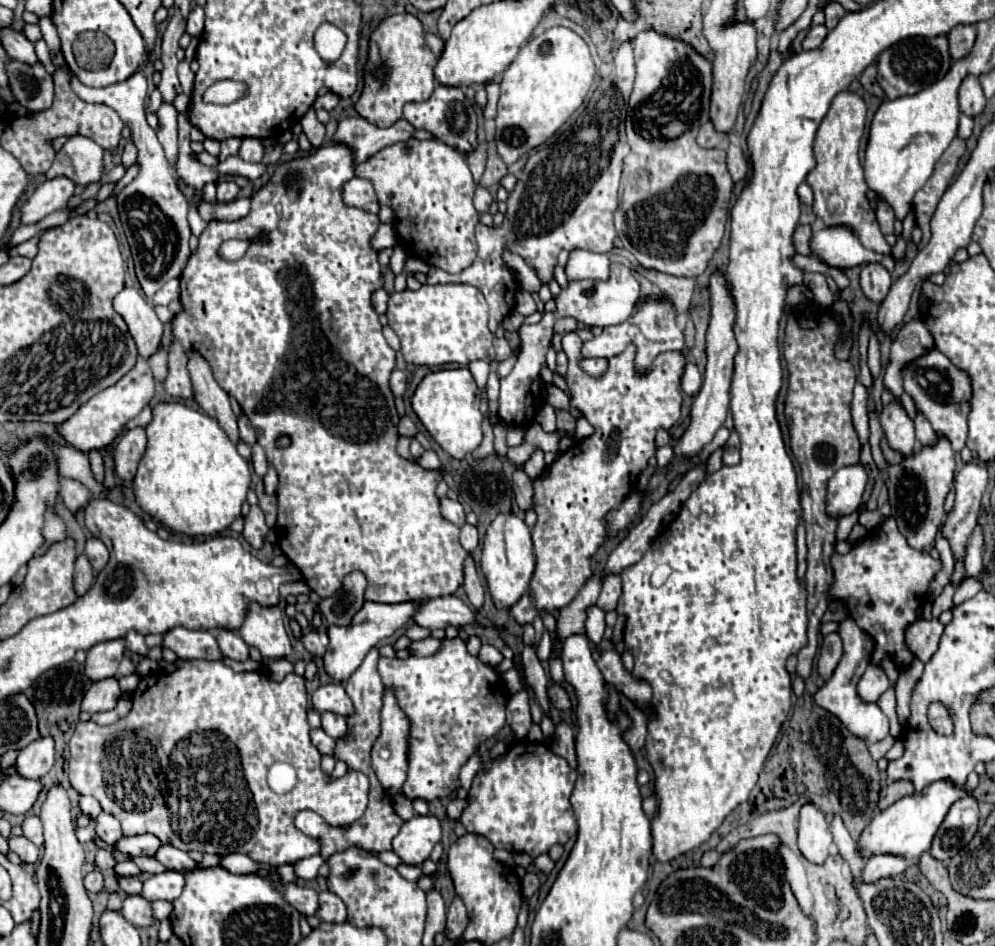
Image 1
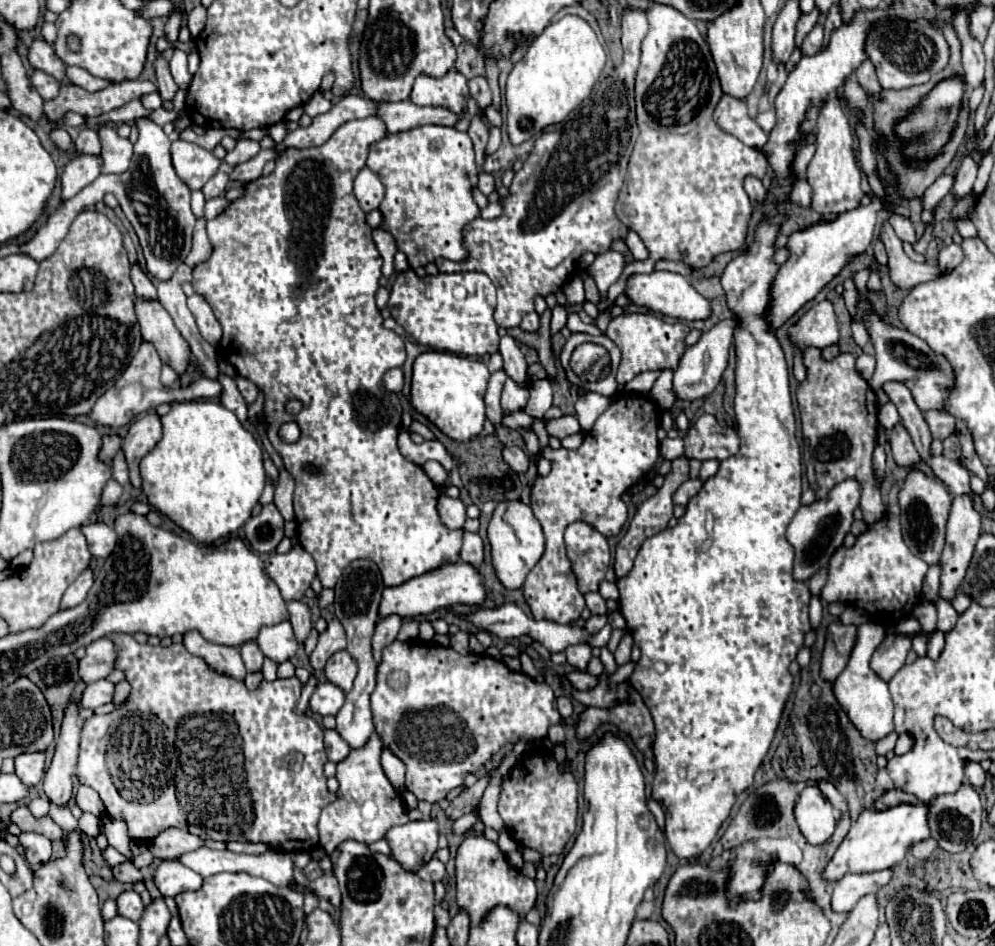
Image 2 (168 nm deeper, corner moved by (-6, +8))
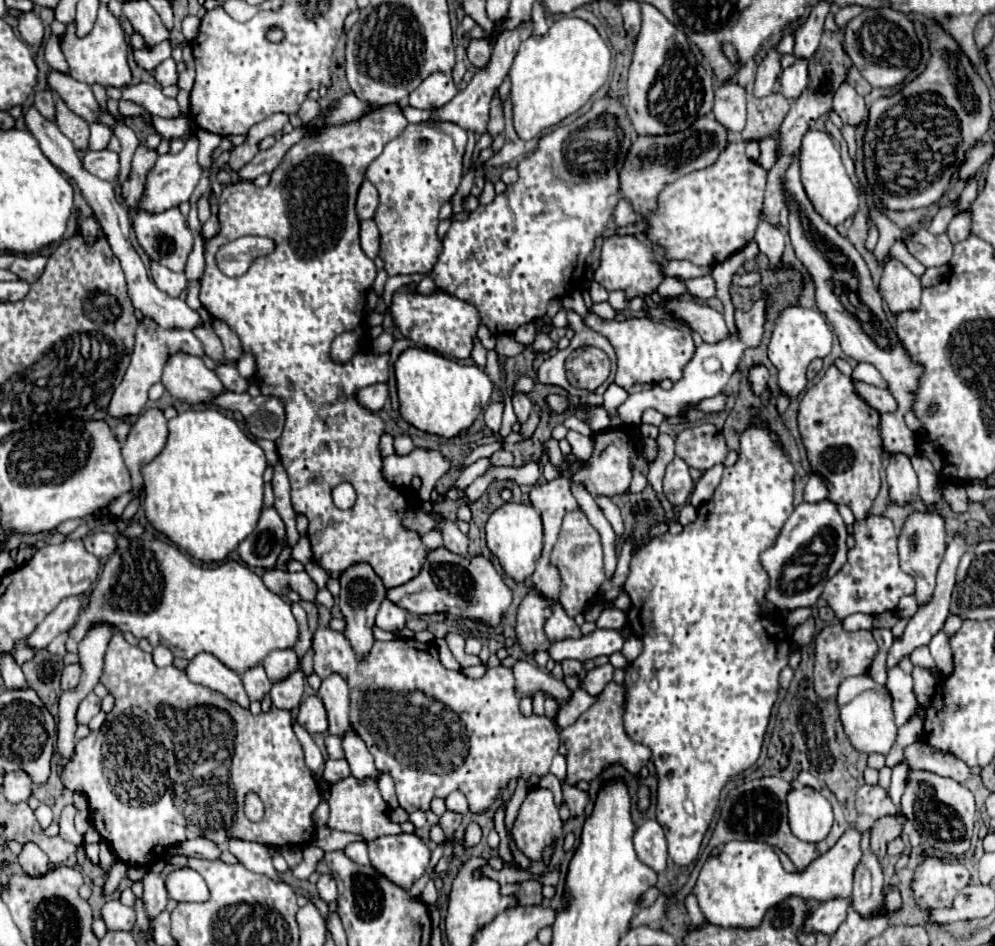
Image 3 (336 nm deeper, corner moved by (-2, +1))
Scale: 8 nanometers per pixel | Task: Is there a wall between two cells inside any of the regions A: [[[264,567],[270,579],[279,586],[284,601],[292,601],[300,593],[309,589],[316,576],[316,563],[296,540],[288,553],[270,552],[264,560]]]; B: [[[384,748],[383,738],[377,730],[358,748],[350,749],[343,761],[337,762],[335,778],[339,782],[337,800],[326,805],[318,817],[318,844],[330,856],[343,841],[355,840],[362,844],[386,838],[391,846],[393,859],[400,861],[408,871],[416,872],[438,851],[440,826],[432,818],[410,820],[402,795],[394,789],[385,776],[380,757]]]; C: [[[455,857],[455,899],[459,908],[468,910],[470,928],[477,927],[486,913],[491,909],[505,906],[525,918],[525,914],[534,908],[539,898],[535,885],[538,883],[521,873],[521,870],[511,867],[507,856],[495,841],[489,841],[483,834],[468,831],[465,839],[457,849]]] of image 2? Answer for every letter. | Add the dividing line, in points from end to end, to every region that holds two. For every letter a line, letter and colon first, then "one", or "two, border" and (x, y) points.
A: one
B: two, border (410, 820), (394, 826), (387, 833), (386, 837)
C: one

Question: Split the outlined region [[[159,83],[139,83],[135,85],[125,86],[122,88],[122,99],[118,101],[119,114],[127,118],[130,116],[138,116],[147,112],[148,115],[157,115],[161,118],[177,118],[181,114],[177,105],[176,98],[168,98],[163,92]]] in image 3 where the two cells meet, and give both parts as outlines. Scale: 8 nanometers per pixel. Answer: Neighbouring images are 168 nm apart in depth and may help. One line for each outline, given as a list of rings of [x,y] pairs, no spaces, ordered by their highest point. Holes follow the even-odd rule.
[[[139,83],[122,88],[122,100],[128,100],[144,108],[148,115],[161,118],[177,118],[181,114],[176,98],[168,98],[159,83]]]
[[[120,99],[118,101],[119,104],[119,114],[121,114],[122,117],[127,118],[130,116],[138,116],[142,115],[146,112],[144,108],[141,108],[141,106],[137,106],[137,104],[133,104],[133,102],[129,102],[128,100],[122,100]]]

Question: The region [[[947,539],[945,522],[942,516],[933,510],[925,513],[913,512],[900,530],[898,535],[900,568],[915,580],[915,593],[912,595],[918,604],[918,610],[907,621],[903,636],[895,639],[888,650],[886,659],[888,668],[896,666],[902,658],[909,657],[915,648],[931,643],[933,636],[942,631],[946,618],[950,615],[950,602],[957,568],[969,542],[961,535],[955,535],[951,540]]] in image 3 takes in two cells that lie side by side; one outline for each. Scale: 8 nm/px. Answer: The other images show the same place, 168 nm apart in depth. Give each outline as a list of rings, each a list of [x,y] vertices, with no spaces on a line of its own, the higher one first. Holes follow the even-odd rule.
[[[933,510],[925,513],[920,511],[913,512],[900,530],[898,535],[900,568],[915,580],[915,593],[912,595],[918,607],[928,604],[933,599],[938,568],[942,564],[946,547],[948,546],[947,539],[945,522],[942,516]]]
[[[955,535],[951,540],[947,540],[948,546],[946,547],[946,552],[942,564],[939,565],[938,574],[936,576],[936,586],[933,591],[933,599],[931,599],[928,604],[918,607],[917,612],[914,616],[907,621],[907,627],[905,627],[904,634],[901,638],[895,639],[893,645],[888,650],[886,665],[888,668],[896,666],[899,660],[904,657],[909,657],[911,652],[915,648],[920,648],[920,646],[926,646],[931,643],[931,639],[938,632],[942,631],[943,625],[945,625],[946,618],[949,617],[950,613],[950,602],[953,592],[953,587],[956,582],[956,572],[958,565],[960,564],[961,557],[964,552],[966,552],[966,547],[968,547],[968,540],[964,539],[961,535]]]

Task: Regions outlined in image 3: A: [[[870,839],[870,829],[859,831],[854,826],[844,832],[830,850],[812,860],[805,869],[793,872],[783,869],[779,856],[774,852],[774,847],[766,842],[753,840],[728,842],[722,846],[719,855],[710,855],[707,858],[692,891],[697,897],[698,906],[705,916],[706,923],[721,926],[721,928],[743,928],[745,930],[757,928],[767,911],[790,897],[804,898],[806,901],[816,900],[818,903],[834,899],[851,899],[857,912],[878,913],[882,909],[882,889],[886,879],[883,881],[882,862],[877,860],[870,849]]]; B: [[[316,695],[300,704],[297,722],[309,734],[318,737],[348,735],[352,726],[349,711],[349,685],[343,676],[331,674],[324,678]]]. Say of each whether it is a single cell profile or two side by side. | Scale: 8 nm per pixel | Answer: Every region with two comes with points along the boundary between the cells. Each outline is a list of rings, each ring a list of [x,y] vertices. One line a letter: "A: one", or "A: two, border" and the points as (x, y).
A: two, border (862, 831), (859, 843), (861, 857), (853, 870), (850, 898)
B: two, border (316, 695), (325, 710), (326, 734)

